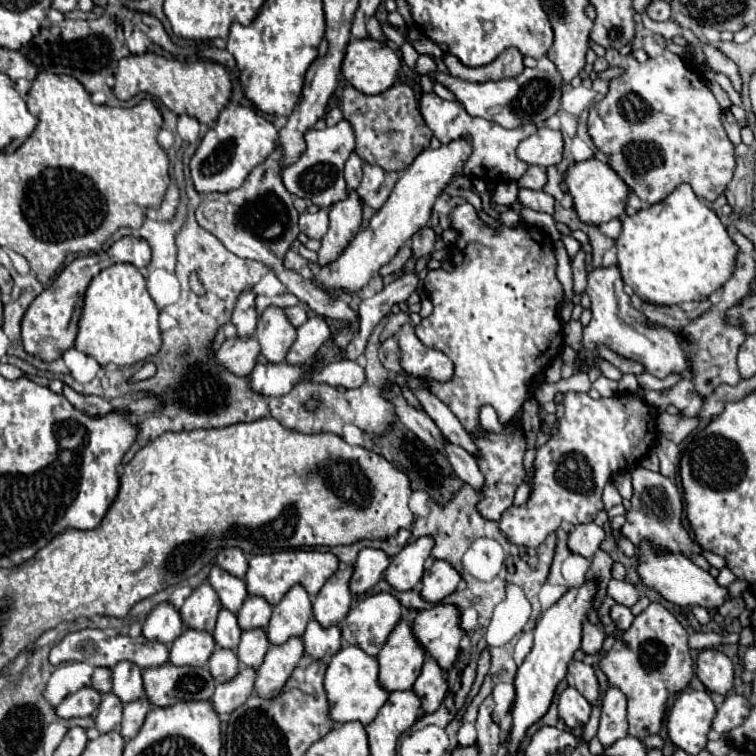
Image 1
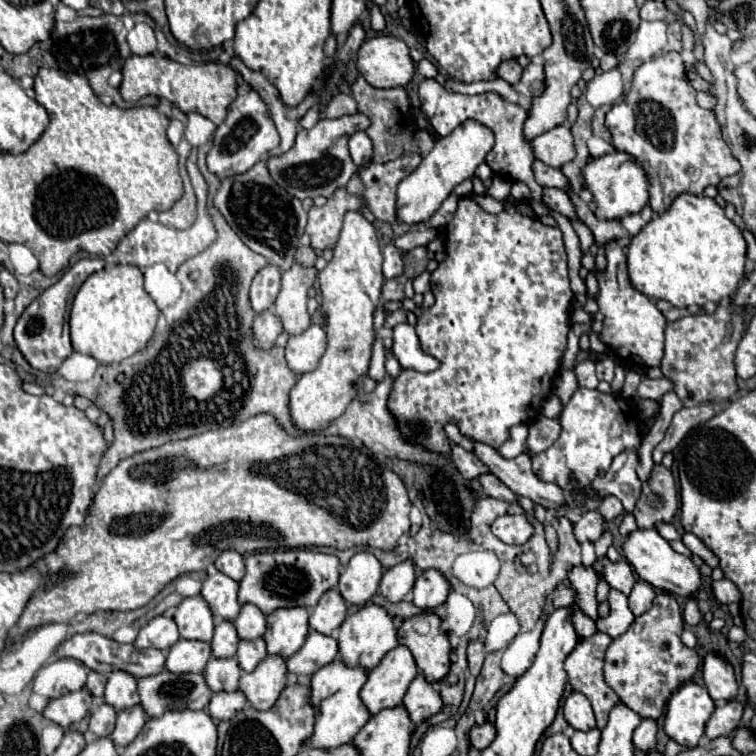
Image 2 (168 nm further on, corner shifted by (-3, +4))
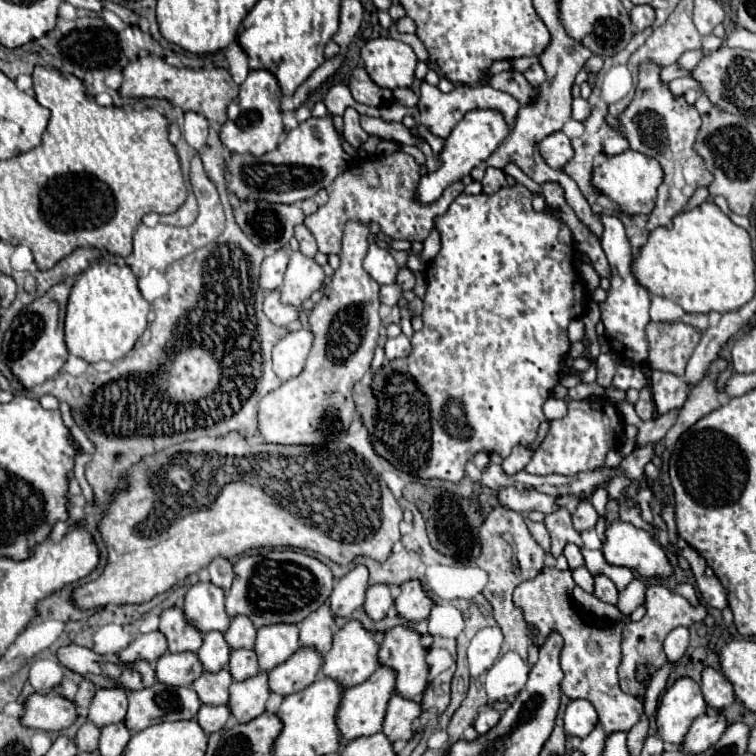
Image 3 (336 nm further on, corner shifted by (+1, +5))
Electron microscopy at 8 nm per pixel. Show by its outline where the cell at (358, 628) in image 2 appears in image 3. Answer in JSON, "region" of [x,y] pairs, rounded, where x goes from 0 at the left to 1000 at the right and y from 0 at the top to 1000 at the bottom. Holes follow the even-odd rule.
{"region":[[[460,821],[450,835],[444,835],[439,858],[429,866],[426,890],[429,896],[437,896],[450,903],[452,911],[463,911],[468,906],[481,903],[500,882],[500,851],[495,851],[492,837],[487,837],[474,821]]]}

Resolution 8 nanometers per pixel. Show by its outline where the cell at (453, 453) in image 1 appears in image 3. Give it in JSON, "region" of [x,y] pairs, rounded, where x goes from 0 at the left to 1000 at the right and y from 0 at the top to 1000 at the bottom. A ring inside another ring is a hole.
{"region":[[[683,644],[661,647],[659,660],[667,671],[685,676],[685,679],[701,679],[701,676],[714,676],[720,681],[728,681],[738,676],[741,671],[733,665],[730,655],[720,655],[712,649],[685,649]]]}

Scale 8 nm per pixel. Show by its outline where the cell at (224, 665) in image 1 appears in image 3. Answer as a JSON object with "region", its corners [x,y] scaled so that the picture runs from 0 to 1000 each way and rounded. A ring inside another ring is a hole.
{"region":[[[294,885],[288,890],[267,890],[254,903],[254,911],[262,917],[270,933],[299,933],[304,903],[307,903],[307,893],[299,885]]]}

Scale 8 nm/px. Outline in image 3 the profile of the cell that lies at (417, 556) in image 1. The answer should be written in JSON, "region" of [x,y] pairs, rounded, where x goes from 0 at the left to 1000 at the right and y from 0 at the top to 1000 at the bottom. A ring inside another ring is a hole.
{"region":[[[492,774],[484,779],[484,795],[479,803],[492,821],[508,819],[519,800],[521,800],[521,792],[516,787],[513,774]]]}

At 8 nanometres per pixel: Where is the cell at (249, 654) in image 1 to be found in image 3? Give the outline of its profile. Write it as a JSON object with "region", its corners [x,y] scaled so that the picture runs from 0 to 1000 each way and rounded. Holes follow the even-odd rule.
{"region":[[[310,858],[304,864],[304,893],[310,901],[331,898],[331,893],[341,893],[341,872],[333,858]]]}

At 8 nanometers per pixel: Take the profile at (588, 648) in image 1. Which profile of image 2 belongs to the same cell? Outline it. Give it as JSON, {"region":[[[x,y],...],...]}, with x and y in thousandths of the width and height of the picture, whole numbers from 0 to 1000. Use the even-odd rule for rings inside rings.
{"region":[[[762,749],[751,759],[754,775],[759,780],[762,802],[783,820],[791,820],[791,796],[788,796],[788,775],[791,762],[786,754],[778,754],[772,749]]]}

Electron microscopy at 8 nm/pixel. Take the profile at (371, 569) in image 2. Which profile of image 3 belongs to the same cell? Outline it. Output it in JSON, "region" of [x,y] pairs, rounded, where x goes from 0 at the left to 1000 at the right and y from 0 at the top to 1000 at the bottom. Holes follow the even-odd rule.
{"region":[[[474,747],[460,761],[442,771],[437,787],[437,806],[444,816],[463,816],[466,808],[476,806],[487,779],[487,753]]]}

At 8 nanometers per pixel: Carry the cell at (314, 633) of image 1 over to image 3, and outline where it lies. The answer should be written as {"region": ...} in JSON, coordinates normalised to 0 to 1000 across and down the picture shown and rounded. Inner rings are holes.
{"region":[[[399,856],[381,874],[354,890],[354,909],[360,917],[368,917],[373,922],[394,917],[423,893],[423,882],[423,864],[413,856]]]}

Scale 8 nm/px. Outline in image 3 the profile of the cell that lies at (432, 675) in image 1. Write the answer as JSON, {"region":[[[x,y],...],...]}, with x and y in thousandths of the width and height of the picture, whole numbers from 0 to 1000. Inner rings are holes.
{"region":[[[519,919],[513,927],[511,948],[505,954],[505,970],[521,980],[540,980],[545,975],[545,956],[556,946],[556,930]]]}

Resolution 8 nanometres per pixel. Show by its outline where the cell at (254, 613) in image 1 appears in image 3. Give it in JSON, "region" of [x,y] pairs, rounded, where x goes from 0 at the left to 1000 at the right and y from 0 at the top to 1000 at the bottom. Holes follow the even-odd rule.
{"region":[[[315,813],[307,819],[304,832],[296,837],[296,845],[304,853],[304,858],[333,858],[339,845],[339,832],[331,824],[331,819]]]}

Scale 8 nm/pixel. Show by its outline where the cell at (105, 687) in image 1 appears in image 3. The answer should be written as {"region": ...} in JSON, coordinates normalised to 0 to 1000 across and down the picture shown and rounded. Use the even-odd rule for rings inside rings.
{"region":[[[108,898],[106,909],[103,909],[103,917],[98,922],[98,930],[103,935],[116,935],[119,927],[122,927],[122,922],[124,922],[124,917],[127,917],[127,906],[119,903],[119,901],[114,901],[114,898]]]}

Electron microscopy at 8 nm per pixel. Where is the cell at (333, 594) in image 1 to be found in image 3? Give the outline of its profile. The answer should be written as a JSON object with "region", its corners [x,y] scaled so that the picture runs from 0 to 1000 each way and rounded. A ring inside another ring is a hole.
{"region":[[[434,800],[421,803],[421,808],[410,811],[397,827],[397,853],[415,856],[421,864],[431,864],[439,851],[439,829],[442,813]]]}

